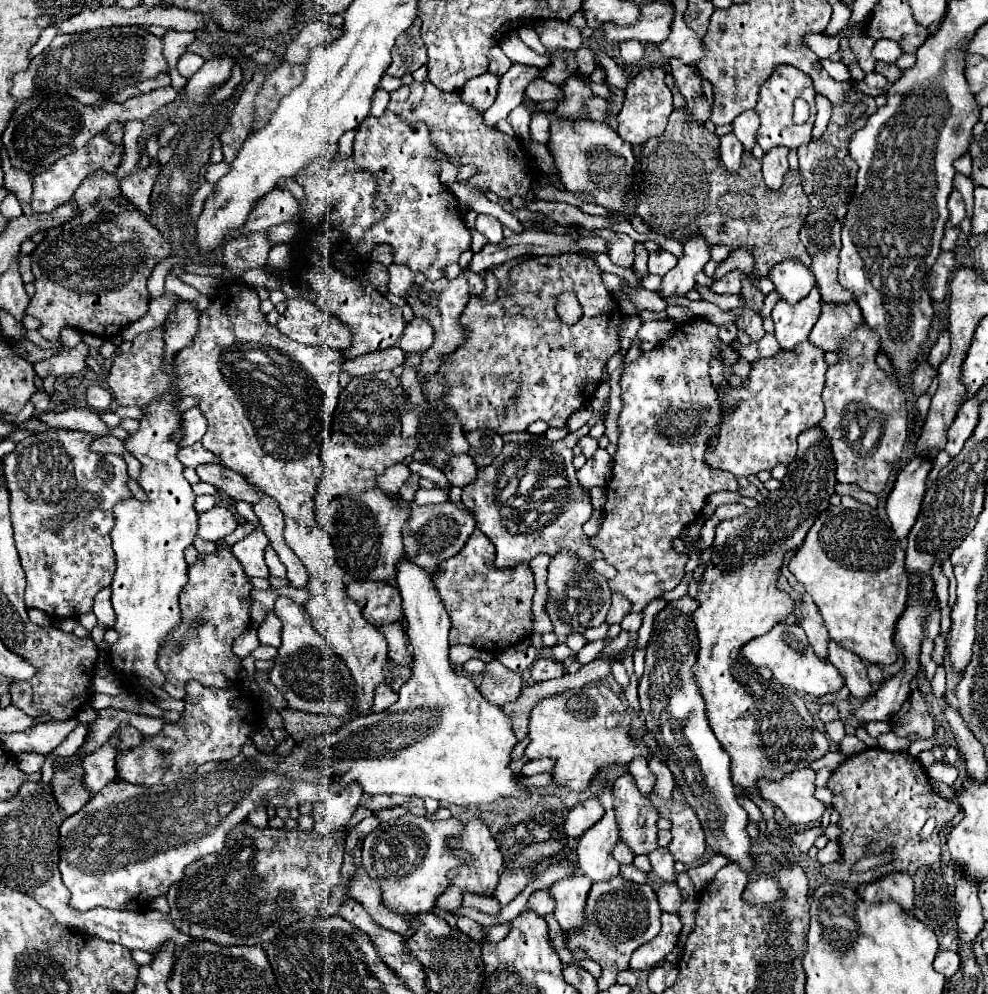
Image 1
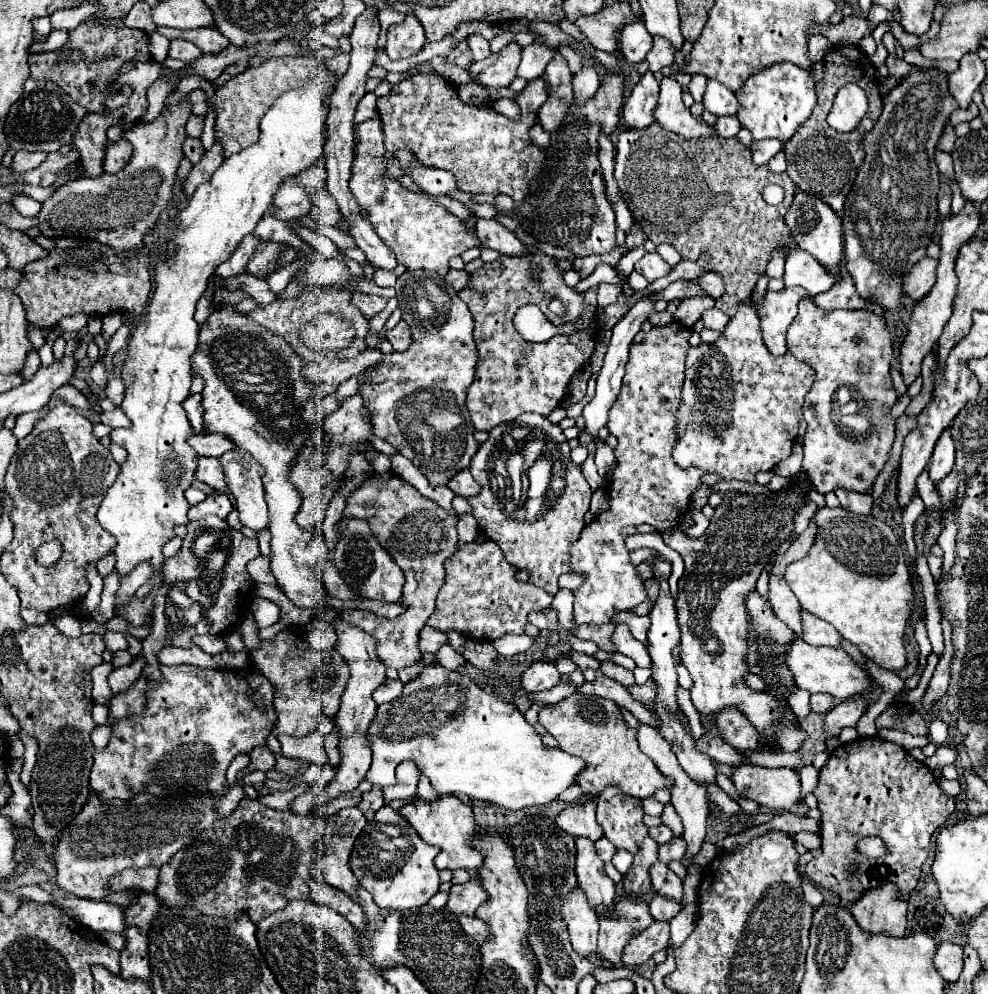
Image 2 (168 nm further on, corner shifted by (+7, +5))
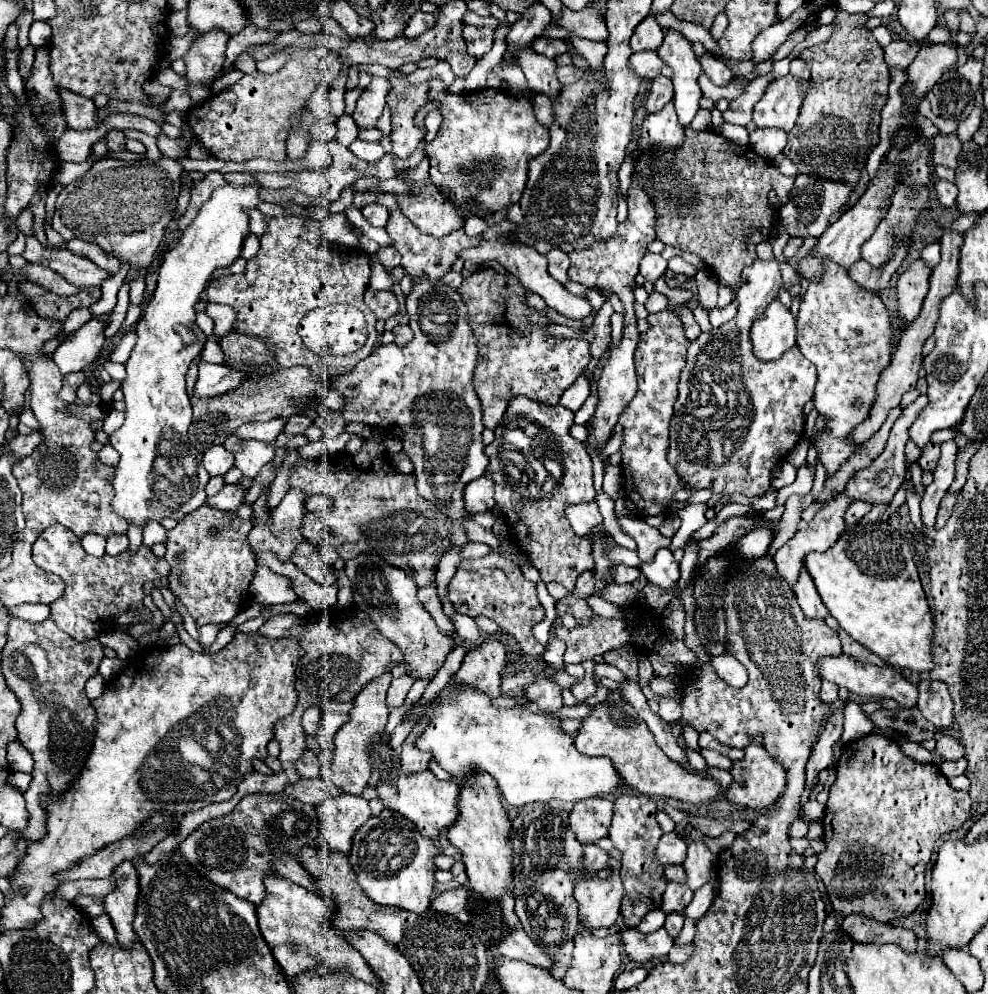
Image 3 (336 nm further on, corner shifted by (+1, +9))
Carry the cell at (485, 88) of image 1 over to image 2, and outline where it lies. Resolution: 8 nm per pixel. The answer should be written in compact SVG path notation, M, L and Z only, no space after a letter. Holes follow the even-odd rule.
M511 41L503 47L497 61L483 69L477 77L485 87L507 87L517 77L517 67L521 61L521 45Z

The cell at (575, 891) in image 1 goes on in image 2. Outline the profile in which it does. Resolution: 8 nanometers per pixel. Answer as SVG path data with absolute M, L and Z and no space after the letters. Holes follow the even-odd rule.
M573 889L569 895L569 901L565 901L561 909L563 921L569 927L569 939L577 955L581 957L591 957L595 955L601 961L601 967L611 969L613 965L597 953L597 931L599 931L599 921L593 909L585 905L585 897L581 897L581 889Z

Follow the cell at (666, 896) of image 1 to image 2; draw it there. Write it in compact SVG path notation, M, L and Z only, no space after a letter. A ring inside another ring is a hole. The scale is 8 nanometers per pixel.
M653 897L653 901L649 903L649 911L655 921L671 921L679 913L679 909L681 909L681 905L677 905L675 901L669 901L665 897Z

